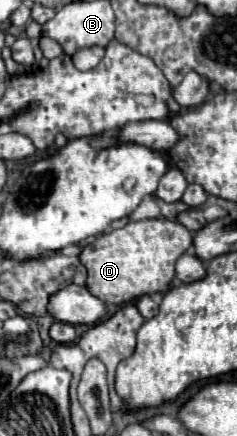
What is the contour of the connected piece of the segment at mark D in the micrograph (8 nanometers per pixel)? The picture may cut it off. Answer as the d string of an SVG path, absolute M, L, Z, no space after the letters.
M170 219L132 221L124 229L104 233L94 243L86 245L80 255L80 261L88 269L88 289L102 301L116 303L116 305L128 303L130 299L138 299L150 293L166 293L172 285L172 279L176 277L176 269L174 269L176 261L180 255L184 255L192 247L192 241L194 241L194 235L184 225L178 225L176 221L170 221Z

